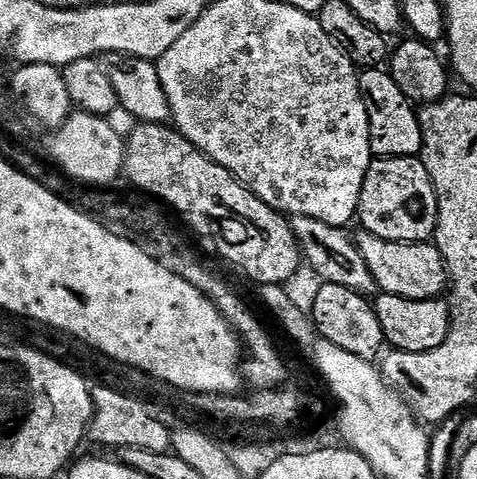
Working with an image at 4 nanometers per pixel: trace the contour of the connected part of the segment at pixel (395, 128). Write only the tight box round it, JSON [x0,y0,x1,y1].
[360,69,423,159]

